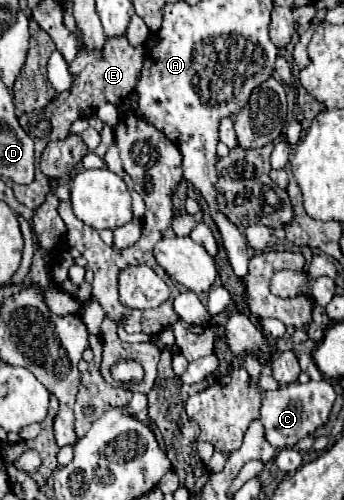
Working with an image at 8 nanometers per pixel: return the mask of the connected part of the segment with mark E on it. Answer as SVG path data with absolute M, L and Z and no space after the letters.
M126 37L108 39L106 51L102 51L102 55L90 55L90 51L82 51L82 47L80 47L76 59L70 65L70 73L74 77L72 87L68 91L58 93L44 109L32 111L32 113L24 113L18 119L22 129L36 143L36 161L40 161L40 155L42 155L44 147L50 141L66 139L66 135L70 135L70 125L76 119L80 119L80 117L94 115L102 101L110 101L110 103L116 103L116 105L122 103L124 97L128 97L128 93L138 83L144 57L146 57L144 47L130 47Z

